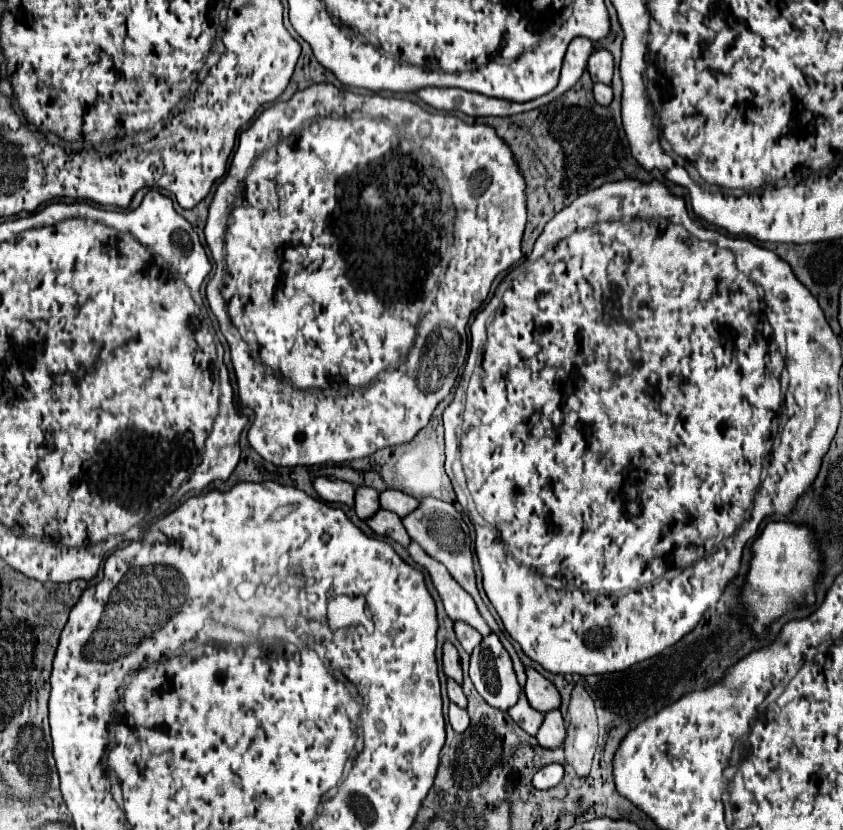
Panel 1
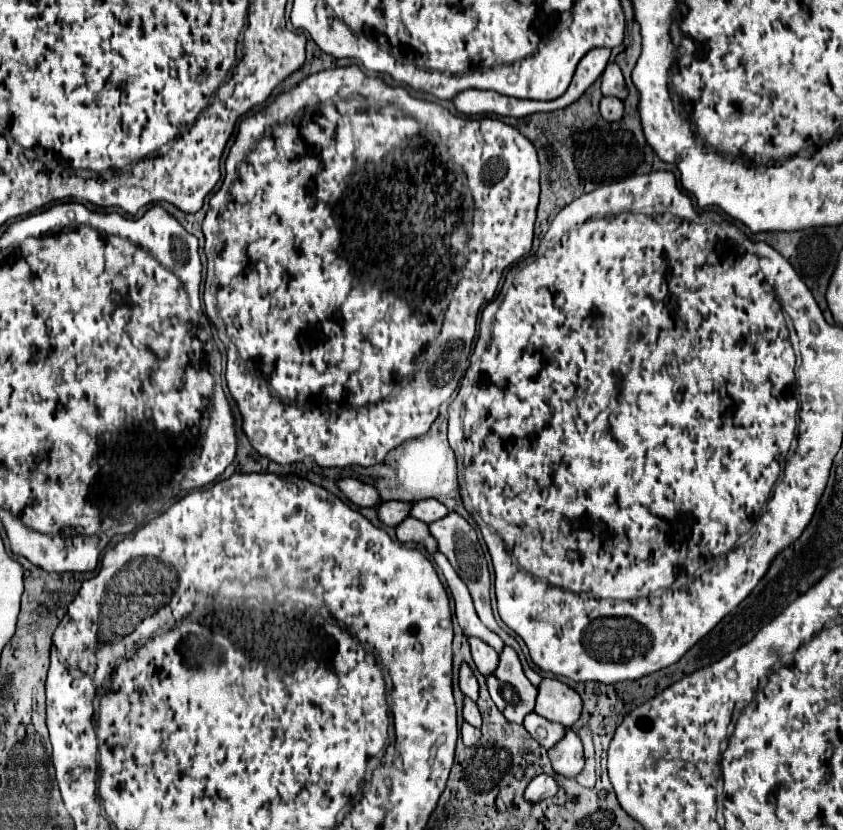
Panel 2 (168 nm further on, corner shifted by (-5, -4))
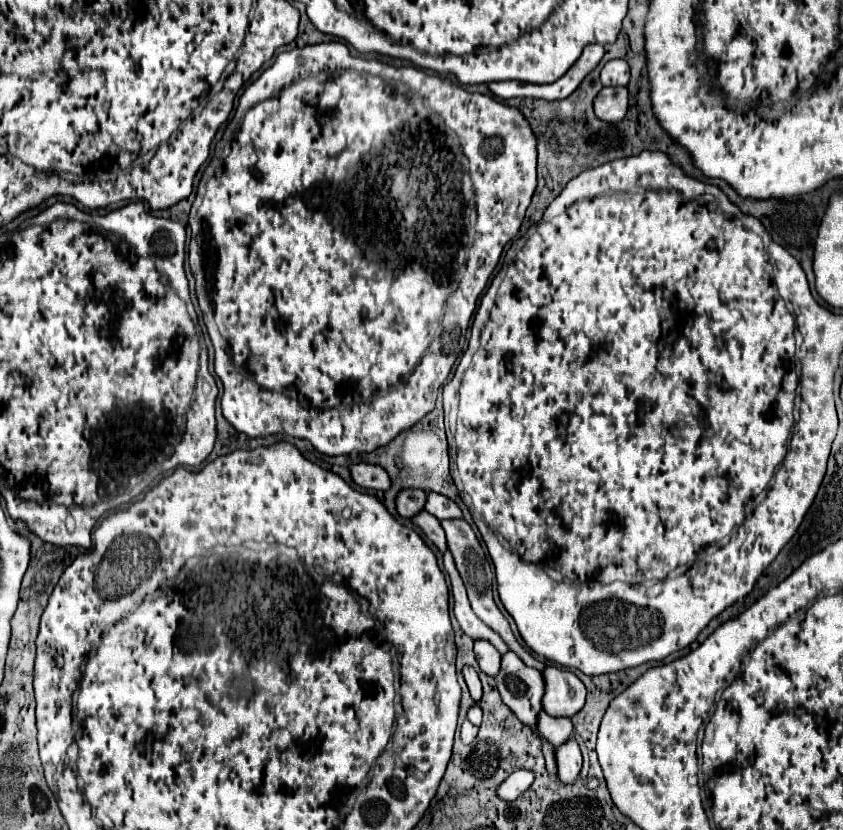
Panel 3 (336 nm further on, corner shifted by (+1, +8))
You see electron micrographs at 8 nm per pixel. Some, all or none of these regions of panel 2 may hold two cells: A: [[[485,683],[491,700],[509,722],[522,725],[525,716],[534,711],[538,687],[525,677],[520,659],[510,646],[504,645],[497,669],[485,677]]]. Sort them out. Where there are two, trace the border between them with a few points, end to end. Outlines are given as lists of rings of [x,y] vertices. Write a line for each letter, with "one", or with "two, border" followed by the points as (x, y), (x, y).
A: one

